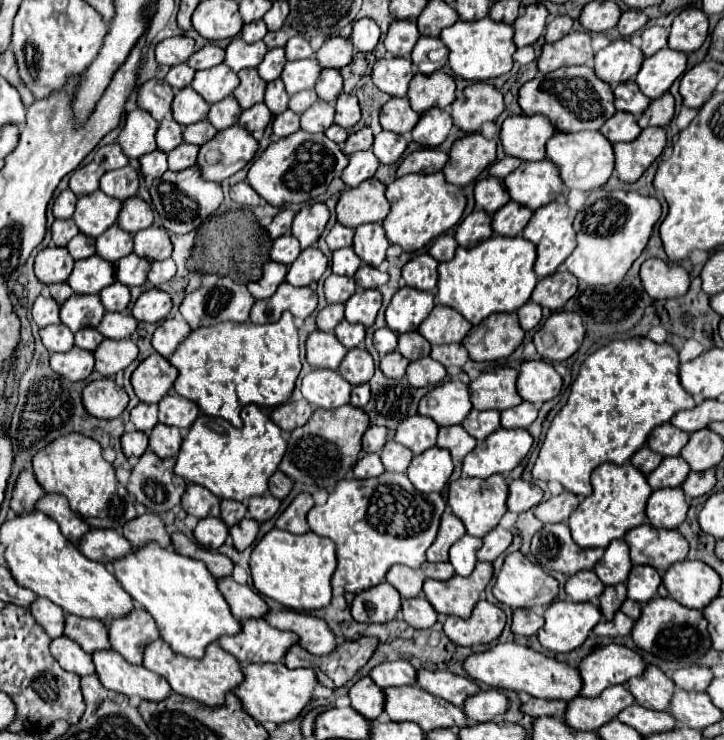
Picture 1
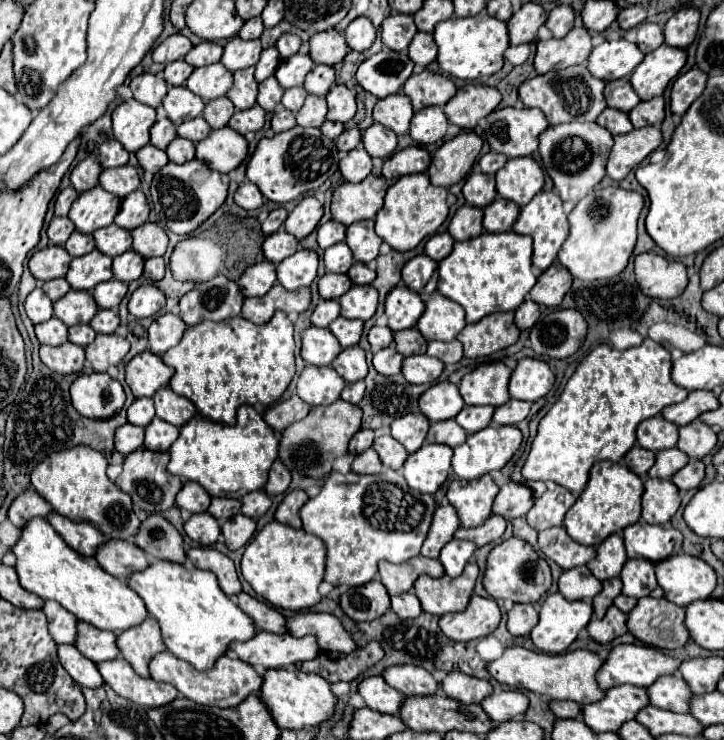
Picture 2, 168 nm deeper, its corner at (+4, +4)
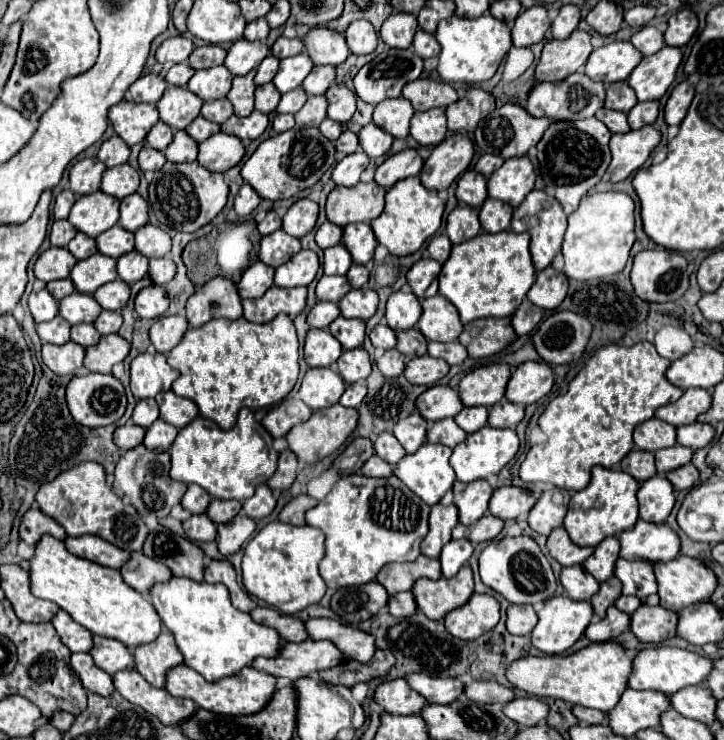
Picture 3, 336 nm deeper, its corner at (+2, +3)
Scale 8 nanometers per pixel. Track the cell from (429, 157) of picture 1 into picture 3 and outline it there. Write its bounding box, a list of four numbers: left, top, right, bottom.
[375,149,425,189]

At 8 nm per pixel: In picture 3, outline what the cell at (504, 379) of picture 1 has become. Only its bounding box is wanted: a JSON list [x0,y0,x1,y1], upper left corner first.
[459,363,511,407]

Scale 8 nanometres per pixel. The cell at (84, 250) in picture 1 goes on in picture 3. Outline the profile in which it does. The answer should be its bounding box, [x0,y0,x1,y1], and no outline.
[67,233,97,259]

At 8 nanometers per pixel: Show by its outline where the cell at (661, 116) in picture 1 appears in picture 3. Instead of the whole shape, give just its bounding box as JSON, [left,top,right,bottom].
[627,101,659,129]

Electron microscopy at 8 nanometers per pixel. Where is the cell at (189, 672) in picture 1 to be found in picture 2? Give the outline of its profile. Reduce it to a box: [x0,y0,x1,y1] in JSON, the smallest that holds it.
[149,652,263,708]

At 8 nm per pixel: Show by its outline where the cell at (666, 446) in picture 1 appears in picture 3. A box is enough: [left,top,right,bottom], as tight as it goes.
[633,417,677,451]

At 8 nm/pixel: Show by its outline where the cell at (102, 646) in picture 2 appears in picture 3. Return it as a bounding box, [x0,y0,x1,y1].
[89,637,133,675]

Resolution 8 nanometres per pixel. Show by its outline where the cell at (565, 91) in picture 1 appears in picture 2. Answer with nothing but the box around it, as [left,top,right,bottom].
[519,64,607,124]

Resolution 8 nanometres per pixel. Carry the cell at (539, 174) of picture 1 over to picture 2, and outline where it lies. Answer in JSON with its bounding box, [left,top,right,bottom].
[495,158,545,206]

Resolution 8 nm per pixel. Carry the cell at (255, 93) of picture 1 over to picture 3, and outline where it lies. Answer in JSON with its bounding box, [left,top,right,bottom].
[227,71,255,117]

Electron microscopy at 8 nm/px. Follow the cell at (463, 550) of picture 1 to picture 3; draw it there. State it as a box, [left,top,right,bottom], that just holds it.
[439,539,473,577]

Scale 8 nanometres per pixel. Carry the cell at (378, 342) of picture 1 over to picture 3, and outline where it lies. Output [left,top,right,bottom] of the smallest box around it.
[369,323,397,349]

